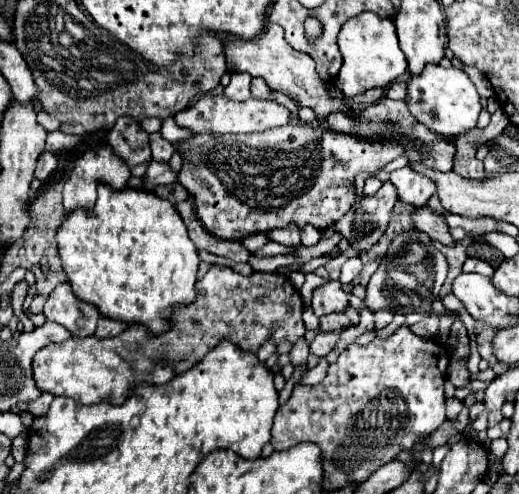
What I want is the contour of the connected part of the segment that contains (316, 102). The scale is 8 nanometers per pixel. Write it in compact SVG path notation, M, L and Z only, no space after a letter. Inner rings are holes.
M268 22L264 32L254 40L242 40L242 38L230 36L224 42L228 42L226 58L228 58L228 66L232 66L232 72L248 72L252 76L262 76L270 88L288 92L290 96L296 96L302 106L314 108L318 120L324 120L328 114L338 112L338 110L350 112L350 108L346 108L346 100L334 100L328 96L328 92L326 92L328 86L318 78L314 60L308 54L294 50L286 42L282 26Z

